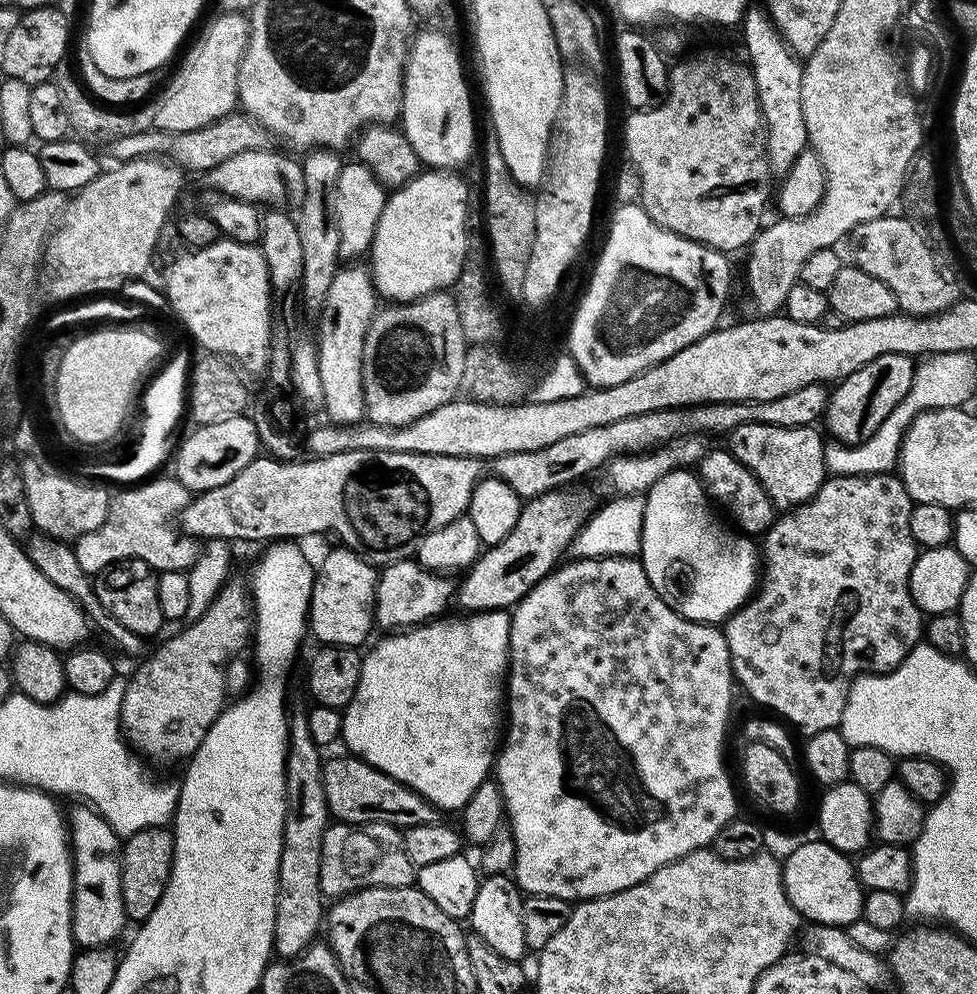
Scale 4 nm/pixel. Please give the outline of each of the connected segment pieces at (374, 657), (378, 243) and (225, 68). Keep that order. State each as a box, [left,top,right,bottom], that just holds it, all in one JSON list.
[[342,611,510,810],[370,170,470,304],[155,11,252,132]]

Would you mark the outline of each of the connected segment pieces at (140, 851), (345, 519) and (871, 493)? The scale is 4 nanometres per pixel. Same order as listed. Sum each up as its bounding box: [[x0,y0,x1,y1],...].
[[120,827,176,922],[179,450,482,566],[722,472,926,734]]

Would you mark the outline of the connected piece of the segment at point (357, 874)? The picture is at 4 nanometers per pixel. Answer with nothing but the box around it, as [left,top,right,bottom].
[320,823,416,898]

